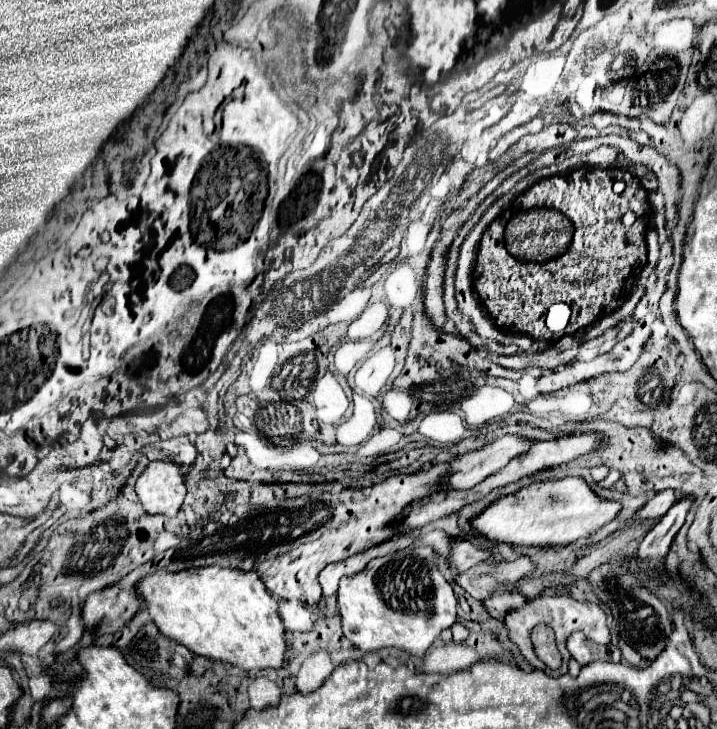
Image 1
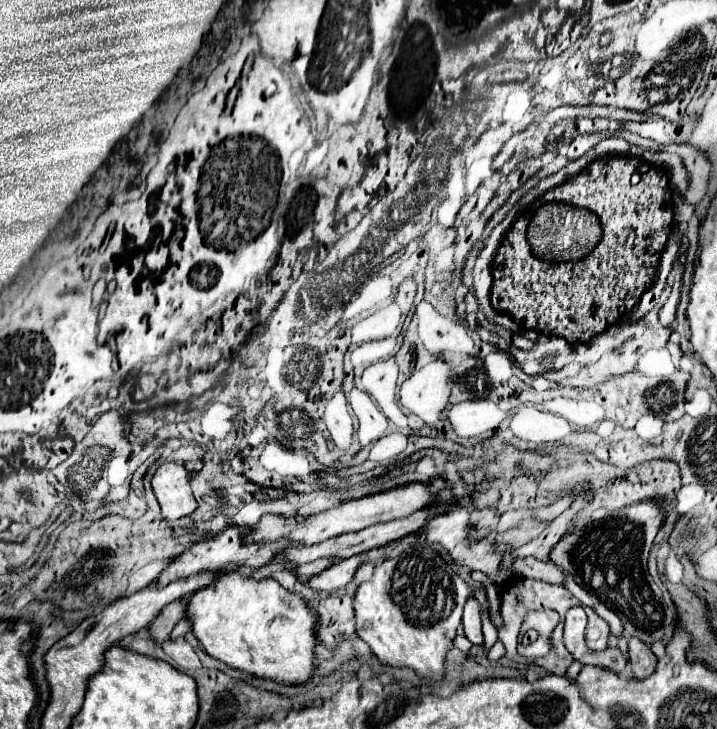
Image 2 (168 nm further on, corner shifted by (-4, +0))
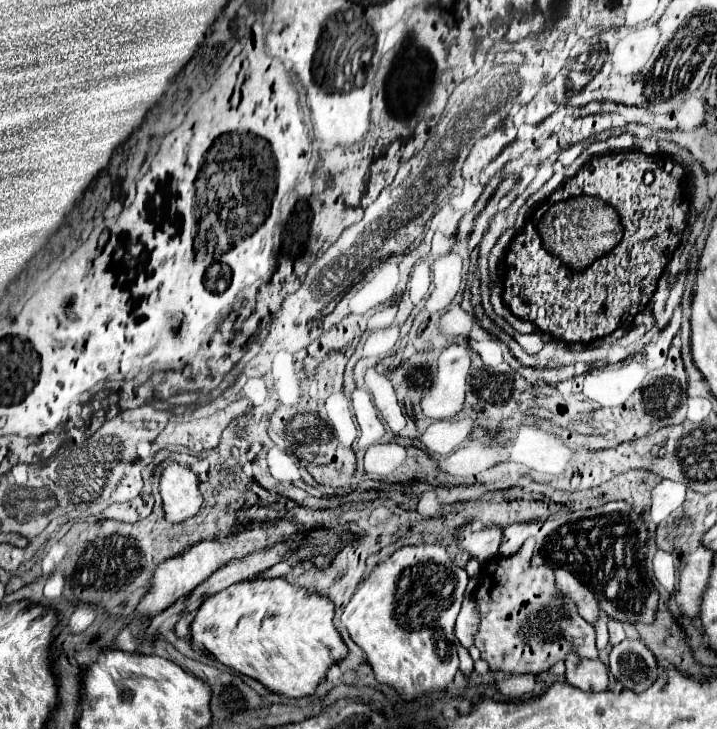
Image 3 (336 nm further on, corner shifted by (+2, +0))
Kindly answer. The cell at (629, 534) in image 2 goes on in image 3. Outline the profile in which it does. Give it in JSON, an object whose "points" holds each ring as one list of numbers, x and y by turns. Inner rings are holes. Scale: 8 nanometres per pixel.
{"points":[[612,501,606,503,602,507,594,507,594,509,586,509,586,511,574,511,568,515,558,515,554,519,542,521,542,523,516,523,504,529,504,539,500,545,500,555,502,557,512,557,514,553,518,553,522,549,522,543,530,537,536,539,536,549,534,555,530,559,530,565,538,567,538,565,548,565,554,569,554,565,558,565,560,569,570,569,570,573,574,573,574,577,578,577,578,581,582,581,582,585,586,585,594,597,598,599,600,609,604,609,604,613,616,621,622,623,644,623,650,625,656,619,656,611,658,611,658,591,652,585,648,573,646,573,646,555,644,555,644,545,646,545,646,525,644,519,624,501]]}

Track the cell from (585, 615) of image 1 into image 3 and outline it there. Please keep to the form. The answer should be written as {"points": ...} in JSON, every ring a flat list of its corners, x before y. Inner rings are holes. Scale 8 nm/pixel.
{"points":[[526,541,520,553,514,557,494,557,486,569,480,571,480,585,476,601,480,605,480,627,474,635,474,643,482,653,482,659,490,665,490,671,504,673,542,673,548,671,558,659,564,659,568,641,574,641,574,649,588,659,598,657,596,631,582,619,572,601,554,593,554,575,550,567,530,567,534,541],[526,627,528,641,518,637,518,629]]}

